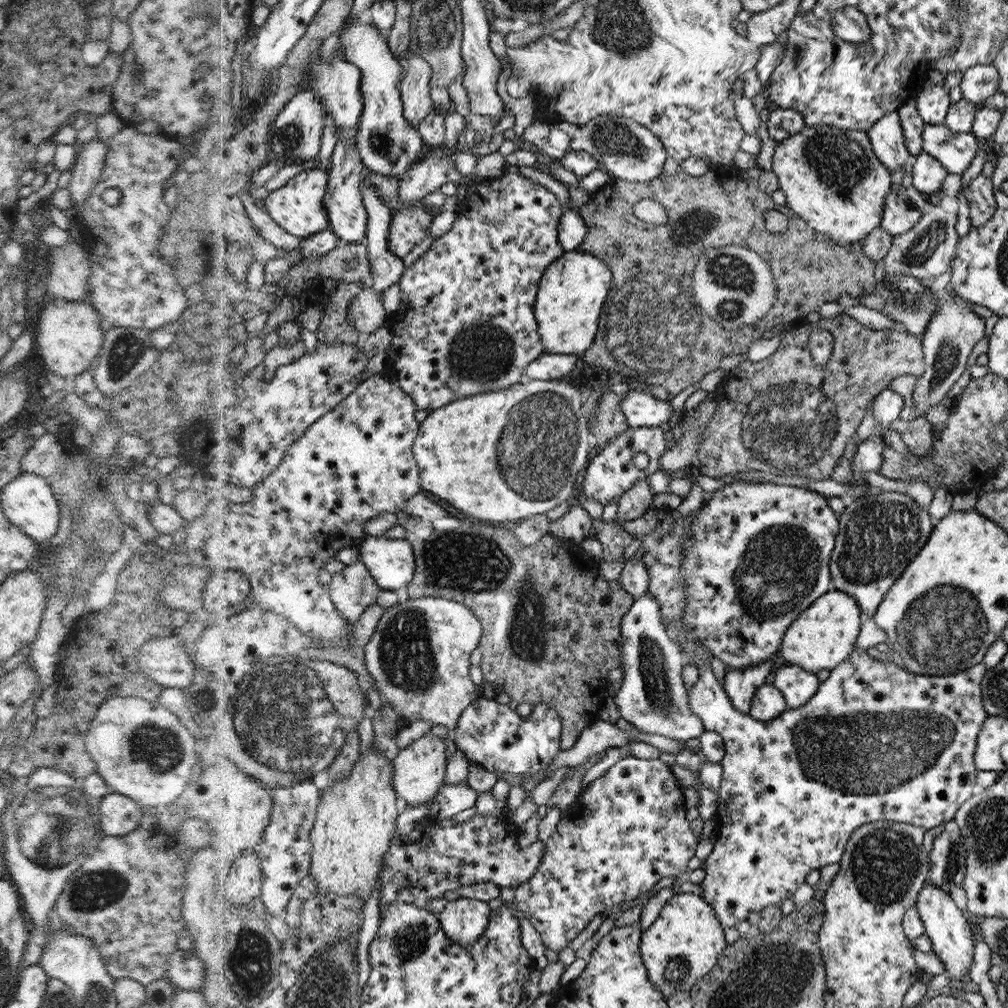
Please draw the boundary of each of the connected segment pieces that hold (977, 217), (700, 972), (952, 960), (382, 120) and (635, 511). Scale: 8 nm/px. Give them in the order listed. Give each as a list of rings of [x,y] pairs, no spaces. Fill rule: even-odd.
[[[982,174],[972,179],[968,186],[964,189],[964,196],[970,207],[970,219],[972,227],[982,227],[996,212],[996,190],[990,177]]]
[[[678,893],[665,902],[658,918],[643,932],[639,949],[644,965],[648,966],[647,972],[650,973],[651,983],[663,993],[663,999],[668,1003],[671,996],[675,998],[677,991],[691,990],[695,983],[712,971],[719,963],[719,956],[726,950],[727,945],[725,929],[716,915],[714,905],[697,893]]]
[[[938,884],[924,885],[924,890],[919,892],[919,900],[915,904],[920,920],[925,928],[925,935],[930,937],[932,941],[932,950],[938,955],[938,958],[942,961],[944,969],[952,978],[948,988],[960,989],[963,986],[964,974],[969,974],[970,966],[974,961],[974,944],[972,944],[972,936],[970,936],[970,924],[966,922],[964,914],[958,910],[958,904],[955,903],[954,897],[946,889],[939,888]]]
[[[354,21],[341,34],[347,59],[363,69],[363,95],[366,108],[359,123],[357,147],[367,168],[389,177],[403,177],[426,156],[428,144],[418,128],[407,119],[403,99],[404,66],[391,49],[389,33],[375,23]]]
[[[638,479],[632,488],[622,493],[618,498],[616,526],[622,528],[621,522],[640,518],[649,507],[653,507],[654,494],[648,488],[646,479]]]

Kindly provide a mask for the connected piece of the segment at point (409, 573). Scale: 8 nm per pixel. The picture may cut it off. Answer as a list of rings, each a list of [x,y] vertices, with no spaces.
[[[369,535],[360,550],[372,576],[385,590],[400,590],[416,578],[418,561],[411,540]]]

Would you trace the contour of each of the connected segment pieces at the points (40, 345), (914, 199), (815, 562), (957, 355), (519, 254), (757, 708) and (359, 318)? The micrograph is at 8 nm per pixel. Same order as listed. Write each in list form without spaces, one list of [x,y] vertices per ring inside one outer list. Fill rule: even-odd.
[[[90,297],[65,303],[46,303],[41,310],[35,334],[36,350],[43,365],[52,373],[68,381],[81,372],[93,368],[104,342],[104,330],[100,315]]]
[[[913,185],[900,186],[898,191],[891,191],[887,196],[883,223],[879,227],[884,228],[892,237],[907,232],[920,221],[926,203],[926,195]]]
[[[736,481],[732,484],[721,486],[718,491],[714,492],[712,499],[708,502],[706,501],[693,515],[695,518],[691,520],[687,538],[683,540],[685,550],[683,580],[687,584],[687,607],[683,612],[685,627],[688,628],[688,632],[698,637],[705,651],[711,652],[712,657],[720,658],[724,664],[727,664],[728,668],[743,669],[744,667],[764,663],[778,653],[783,636],[794,620],[806,611],[816,599],[824,596],[826,590],[830,590],[830,580],[833,580],[830,571],[831,552],[835,548],[839,532],[839,520],[836,520],[836,514],[830,510],[826,497],[806,490],[806,488],[778,486],[768,482],[744,483]]]
[[[954,292],[939,300],[939,311],[931,318],[930,326],[920,335],[926,361],[924,374],[917,378],[913,390],[914,418],[924,416],[930,406],[947,401],[947,392],[966,370],[966,362],[974,346],[986,332],[985,318],[970,309],[968,302]]]
[[[508,169],[501,176],[482,180],[474,184],[468,184],[467,193],[454,229],[448,235],[440,237],[431,246],[431,249],[422,255],[405,273],[400,282],[403,294],[402,305],[391,321],[395,338],[392,344],[390,356],[395,360],[395,369],[399,372],[403,389],[414,398],[419,410],[433,412],[447,407],[456,401],[470,398],[490,391],[507,390],[520,382],[520,376],[524,368],[534,363],[538,356],[544,352],[540,336],[537,331],[537,320],[535,319],[535,298],[539,288],[542,274],[546,268],[564,256],[565,251],[558,243],[558,218],[562,216],[562,206],[550,190],[546,190],[540,183],[534,184],[530,179],[517,173],[515,169]]]
[[[765,683],[755,694],[749,716],[758,721],[770,721],[783,715],[787,710],[788,704],[782,690]]]
[[[372,283],[365,284],[352,303],[352,324],[367,337],[388,323],[387,316],[388,310],[379,290]]]

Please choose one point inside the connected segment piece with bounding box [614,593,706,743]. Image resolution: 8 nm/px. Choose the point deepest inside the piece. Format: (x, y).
(653, 697)

